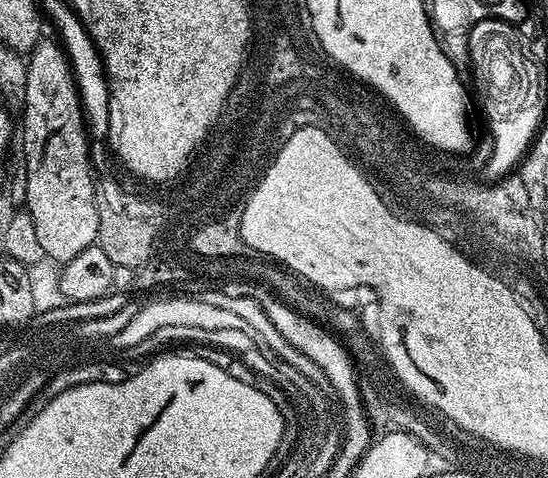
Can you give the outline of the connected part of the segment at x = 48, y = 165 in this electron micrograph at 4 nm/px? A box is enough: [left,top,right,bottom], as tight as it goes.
[23,40,99,263]

